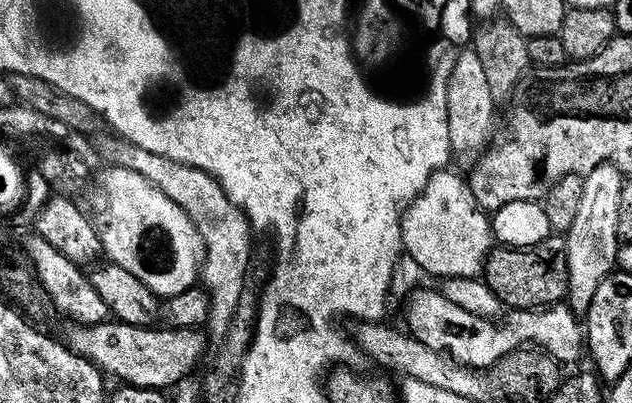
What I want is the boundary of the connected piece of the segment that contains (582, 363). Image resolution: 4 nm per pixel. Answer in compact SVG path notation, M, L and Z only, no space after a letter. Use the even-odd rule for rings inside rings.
M418 293L408 303L408 305L410 304L408 333L427 348L437 354L448 356L454 363L460 364L462 367L486 366L486 368L492 368L510 351L536 348L554 358L568 373L570 370L574 379L592 375L598 369L597 353L593 347L592 337L586 331L584 334L580 324L575 319L569 318L573 317L571 311L560 305L550 307L542 312L522 310L510 313L508 315L510 318L506 317L503 322L510 333L500 334L496 328L487 324L482 325L469 312L451 304L451 300L445 297L444 293L420 294ZM480 330L482 342L473 338L473 334L479 333ZM480 346L481 350L473 355L473 350L479 349Z

